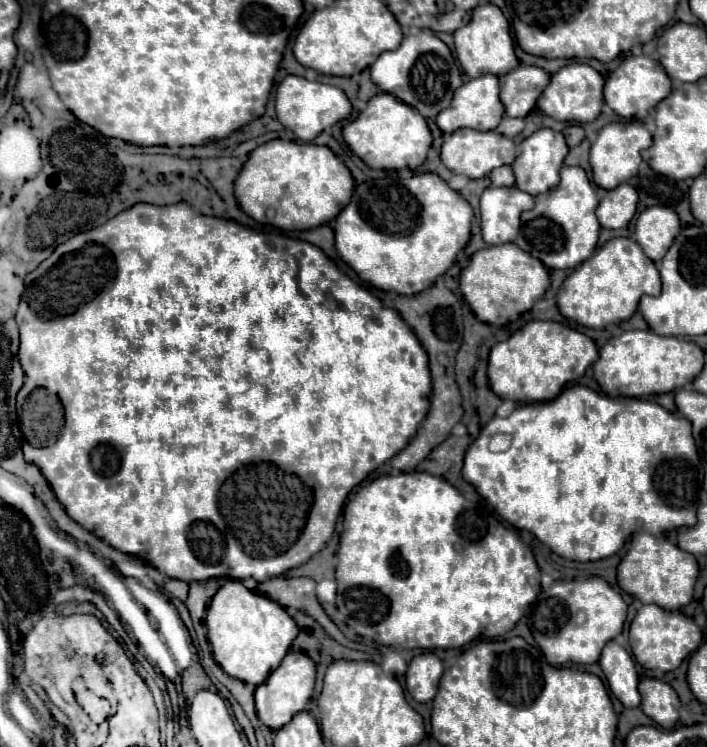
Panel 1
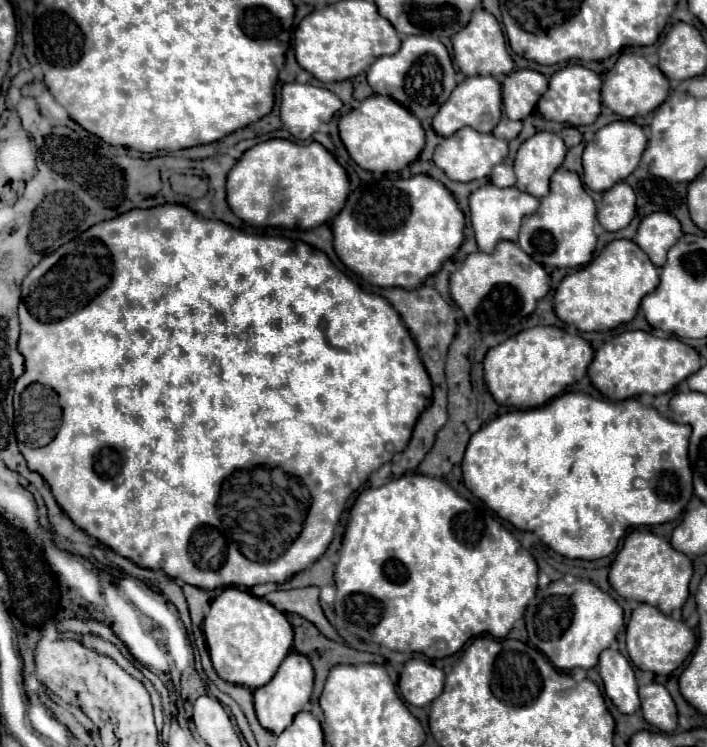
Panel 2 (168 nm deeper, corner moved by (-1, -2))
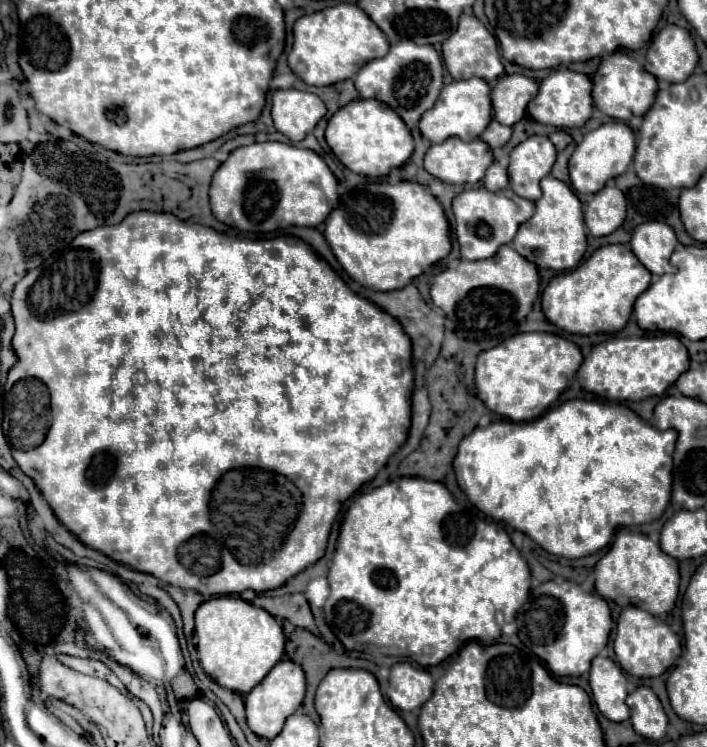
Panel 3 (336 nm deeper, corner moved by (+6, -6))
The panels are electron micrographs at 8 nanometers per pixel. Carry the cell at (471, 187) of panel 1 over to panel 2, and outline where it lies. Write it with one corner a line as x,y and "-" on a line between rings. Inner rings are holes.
406,36
402,42
402,48
392,54
392,56
380,56
368,70
368,84
372,86
372,90
376,94
384,94
384,96
392,96
396,102
400,102
402,106
406,106
412,114
416,114
426,130
426,146
424,152
420,154
420,158
410,166
412,174
428,174
434,180
442,182
458,200
460,208
468,214
468,196
480,188
484,184
484,180
476,180
476,182
454,182
448,176
444,176
444,172
440,168
436,168
436,164
432,162
432,152
440,142
440,136
432,130
432,118
438,112
440,104
444,104
450,96
450,92
456,88
456,72
450,60
450,54
446,50
446,46
430,36

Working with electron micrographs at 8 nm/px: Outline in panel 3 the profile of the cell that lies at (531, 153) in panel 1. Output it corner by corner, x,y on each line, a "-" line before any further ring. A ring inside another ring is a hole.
531,136
513,148
509,160
509,188
531,202
541,198
539,180
555,164
557,150
547,136

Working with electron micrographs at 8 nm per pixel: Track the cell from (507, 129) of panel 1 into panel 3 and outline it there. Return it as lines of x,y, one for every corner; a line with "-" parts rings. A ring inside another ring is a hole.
491,120
489,126
483,130
483,134
481,134
479,138
485,140
491,148
501,148
501,146
505,146
505,144
509,142
509,138
511,138
511,128
499,124
497,120

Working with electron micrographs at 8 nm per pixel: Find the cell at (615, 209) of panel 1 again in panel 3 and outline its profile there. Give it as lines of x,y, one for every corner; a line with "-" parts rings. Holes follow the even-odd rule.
605,186
601,192
593,194
593,198
585,204
585,224
591,236
607,236
615,232
627,212
627,202
623,192
617,186

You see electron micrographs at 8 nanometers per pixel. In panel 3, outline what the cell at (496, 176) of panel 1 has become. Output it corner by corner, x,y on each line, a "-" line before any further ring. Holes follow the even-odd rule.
493,162
487,168
487,172
485,172
483,184
489,190
501,190
501,188
505,188
509,184
509,180
507,180
507,168
503,164
499,164
499,162

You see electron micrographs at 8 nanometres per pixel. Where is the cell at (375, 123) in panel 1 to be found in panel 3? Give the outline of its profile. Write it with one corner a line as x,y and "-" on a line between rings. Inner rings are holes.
353,100
339,108
327,124
325,140
335,156
355,174
369,178
387,176
389,170
403,166
413,154
413,138
405,122
379,100

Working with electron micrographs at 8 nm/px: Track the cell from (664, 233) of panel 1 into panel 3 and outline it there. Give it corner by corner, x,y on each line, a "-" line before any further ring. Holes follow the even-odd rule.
665,222
639,224
631,238
631,250
641,264
655,276
675,272
669,258
677,248
677,238

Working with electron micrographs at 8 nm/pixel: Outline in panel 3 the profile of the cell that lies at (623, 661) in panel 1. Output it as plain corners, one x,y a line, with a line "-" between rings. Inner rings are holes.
597,656
591,662
589,686
599,712
607,720
625,722
629,718
629,708
625,704
627,680
623,670
611,658

